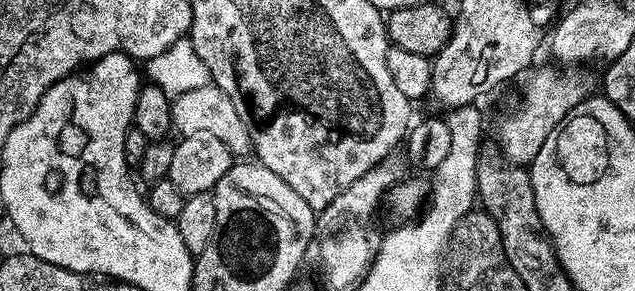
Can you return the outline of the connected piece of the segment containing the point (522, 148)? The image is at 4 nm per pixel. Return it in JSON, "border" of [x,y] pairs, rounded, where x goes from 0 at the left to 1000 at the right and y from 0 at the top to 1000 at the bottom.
{"border":[[[898,230],[871,234],[843,234],[833,254],[835,282],[822,306],[822,364],[811,388],[800,392],[784,430],[781,498],[789,536],[805,567],[833,574],[844,546],[844,533],[850,533],[857,478],[869,464],[872,440],[883,430],[913,351],[937,316],[935,265],[923,251],[929,244],[906,244]]]}

